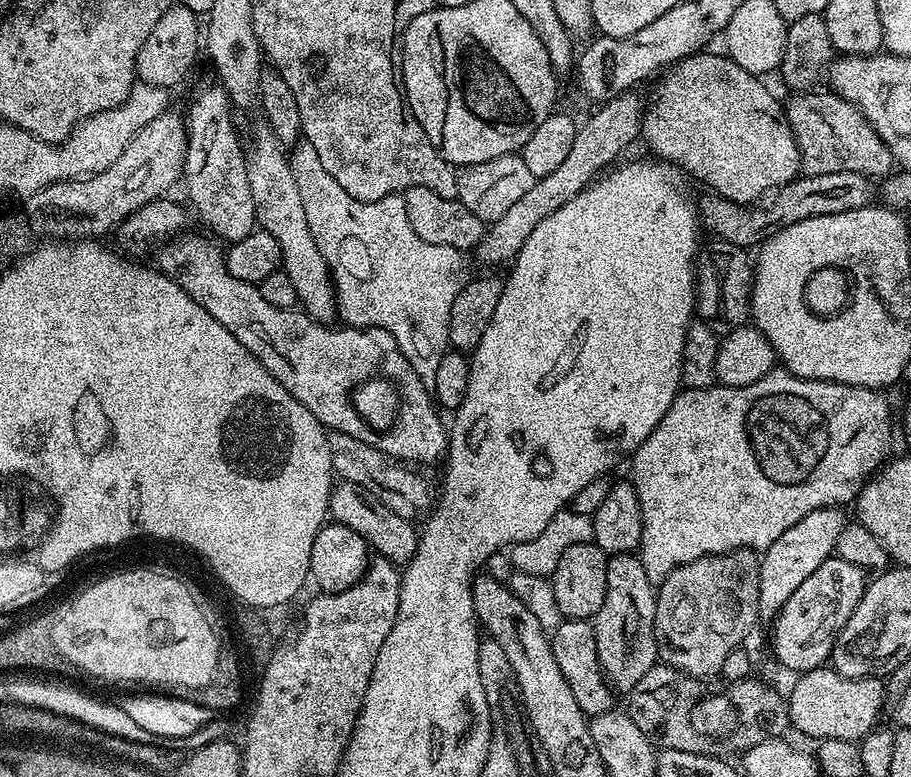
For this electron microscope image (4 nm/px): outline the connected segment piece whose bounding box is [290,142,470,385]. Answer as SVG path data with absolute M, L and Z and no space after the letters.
M306 142L297 143L291 149L290 159L294 182L298 182L298 191L302 194L302 210L306 210L310 234L332 270L336 303L342 320L344 316L343 323L365 330L385 328L396 343L393 345L408 359L410 366L414 366L414 374L418 374L424 384L431 385L434 374L438 374L438 362L442 362L444 353L450 348L450 306L454 306L454 298L470 279L468 268L460 257L463 256L461 249L438 246L418 238L418 234L414 234L414 226L410 226L410 218L406 218L403 195L393 194L363 204L346 194L346 190L326 174L314 146Z

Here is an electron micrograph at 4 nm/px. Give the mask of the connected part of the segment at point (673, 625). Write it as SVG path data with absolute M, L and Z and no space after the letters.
M740 548L722 556L703 556L689 564L674 569L667 578L659 581L654 614L656 654L663 663L677 668L693 678L720 676L722 662L741 647L760 620L758 582L760 581L760 556L751 548Z

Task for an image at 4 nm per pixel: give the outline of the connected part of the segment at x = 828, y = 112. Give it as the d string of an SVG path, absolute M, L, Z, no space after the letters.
M831 90L820 91L793 95L793 100L786 104L788 121L800 147L801 169L810 176L839 172L860 172L873 178L889 175L894 161L886 142L878 138L872 123L848 100Z

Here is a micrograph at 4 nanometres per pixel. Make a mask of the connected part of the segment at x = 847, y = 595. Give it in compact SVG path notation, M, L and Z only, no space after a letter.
M835 554L824 560L822 566L786 598L786 606L782 606L776 619L771 621L772 652L777 662L792 674L821 667L831 657L836 636L842 626L846 626L850 614L854 614L854 606L858 606L865 587L864 569Z

